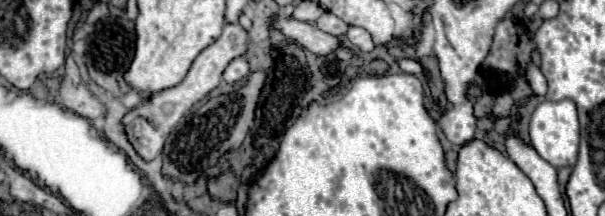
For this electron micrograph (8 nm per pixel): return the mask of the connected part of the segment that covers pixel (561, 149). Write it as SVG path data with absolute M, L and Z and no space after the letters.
M546 100L536 106L530 118L530 142L546 162L550 162L556 168L574 166L578 158L578 140L580 140L580 126L578 126L576 104L572 100L560 100L560 102Z

